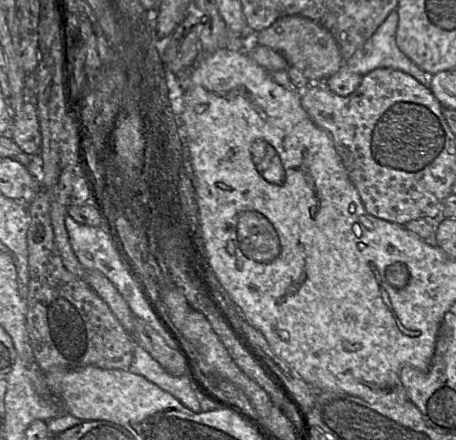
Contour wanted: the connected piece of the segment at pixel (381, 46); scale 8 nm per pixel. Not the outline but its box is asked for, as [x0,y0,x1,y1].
[342,9,430,87]

